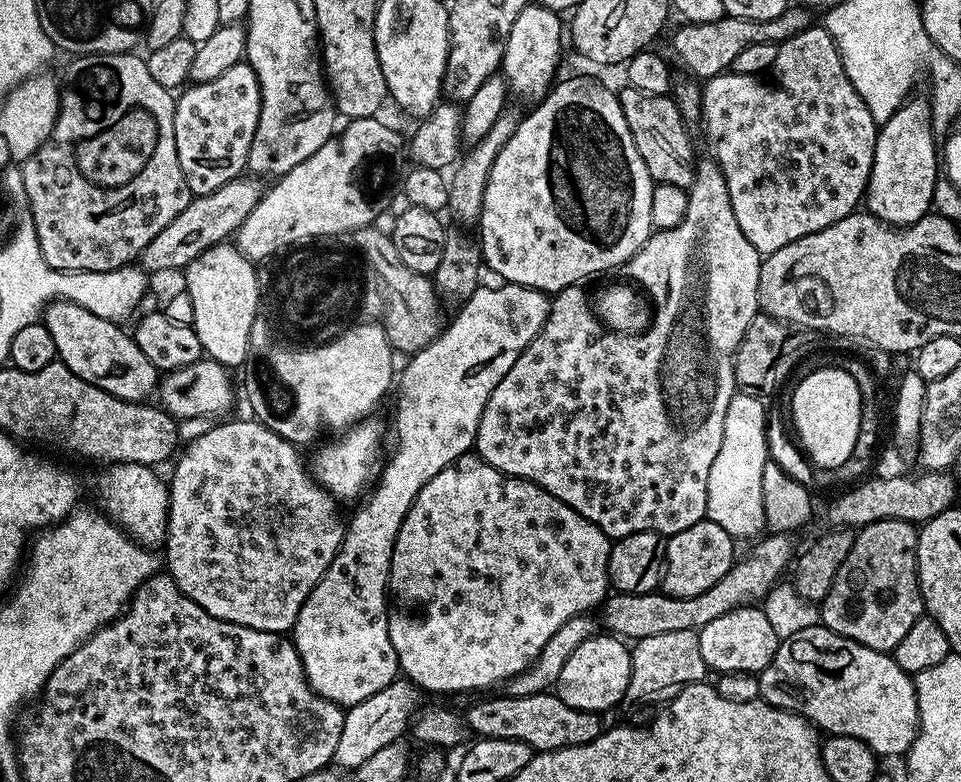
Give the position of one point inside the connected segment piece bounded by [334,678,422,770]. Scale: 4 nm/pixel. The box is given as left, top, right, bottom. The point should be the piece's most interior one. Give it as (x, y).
(369, 726)

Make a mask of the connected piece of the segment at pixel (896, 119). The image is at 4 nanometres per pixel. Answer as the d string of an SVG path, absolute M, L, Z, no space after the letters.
M927 95L916 96L904 101L899 110L887 122L879 125L874 146L872 173L866 189L866 208L872 215L895 226L905 226L918 222L933 207L932 195L936 192L936 172L938 176L938 136L932 127L932 106Z

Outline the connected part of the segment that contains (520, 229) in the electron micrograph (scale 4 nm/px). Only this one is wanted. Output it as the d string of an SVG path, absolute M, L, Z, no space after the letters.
M572 76L569 80L558 84L535 105L537 108L525 120L523 117L517 123L510 142L506 142L498 158L494 158L494 166L490 170L490 178L486 182L486 190L482 198L478 225L478 231L480 231L478 245L486 268L488 266L490 271L497 272L501 281L530 286L545 294L555 294L564 288L579 285L584 282L580 280L586 279L587 276L596 276L599 272L610 271L611 268L623 269L624 264L639 251L654 232L650 218L650 198L654 181L652 175L646 170L646 162L642 162L642 154L638 154L638 146L634 146L630 126L626 126L626 114L622 114L619 95L588 76Z

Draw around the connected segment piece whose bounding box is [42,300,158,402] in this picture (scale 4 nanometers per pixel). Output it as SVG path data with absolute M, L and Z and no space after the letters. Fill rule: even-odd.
M54 300L45 308L42 323L54 338L58 360L82 379L99 382L102 390L124 400L144 402L157 391L158 369L117 321L98 318L98 314L69 300ZM119 368L124 368L124 376L108 376Z

